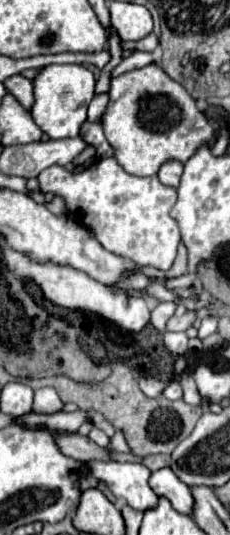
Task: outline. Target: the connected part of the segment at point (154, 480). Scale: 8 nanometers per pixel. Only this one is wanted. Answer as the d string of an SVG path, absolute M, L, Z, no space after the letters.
M169 467L153 471L149 477L149 485L159 497L167 497L179 513L191 515L191 511L193 511L191 489Z

